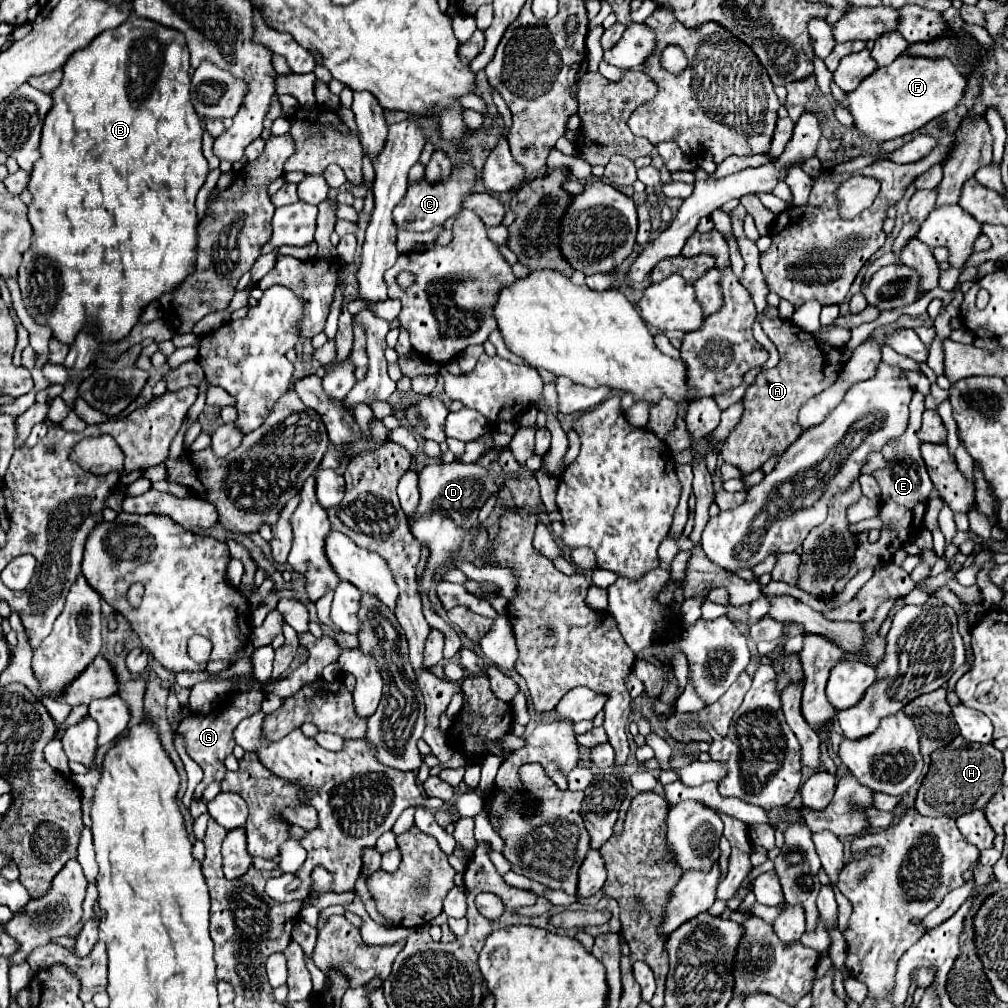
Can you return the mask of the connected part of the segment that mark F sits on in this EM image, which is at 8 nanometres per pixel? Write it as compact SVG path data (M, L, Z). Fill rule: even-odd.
M904 53L892 65L876 69L848 95L854 127L876 141L890 141L914 133L928 121L952 111L962 99L966 83L968 79L946 57L930 59Z

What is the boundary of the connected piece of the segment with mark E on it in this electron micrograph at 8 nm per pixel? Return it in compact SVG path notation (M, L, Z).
M914 391L914 397L910 401L910 419L908 419L908 427L906 431L888 441L884 447L882 447L882 457L886 461L886 467L880 469L880 471L874 471L874 479L878 481L880 485L880 491L882 491L882 499L880 499L880 505L882 505L882 513L880 513L880 519L890 527L890 529L884 529L878 543L858 543L856 551L854 551L854 559L852 559L852 565L848 567L848 573L840 577L840 581L836 581L834 585L834 591L836 593L842 593L846 581L850 577L856 575L856 571L864 569L864 567L880 567L882 563L890 563L892 561L892 555L896 553L896 549L902 547L902 543L910 537L910 535L916 535L924 521L924 511L926 511L926 503L928 503L928 495L930 495L930 489L934 487L930 477L928 477L928 471L926 471L926 465L924 465L924 459L920 455L920 439L918 439L918 429L920 429L920 419L922 419L922 413L924 413L924 395Z

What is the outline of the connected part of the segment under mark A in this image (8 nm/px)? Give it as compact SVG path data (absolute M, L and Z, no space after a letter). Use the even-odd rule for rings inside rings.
M728 201L722 211L730 217L732 233L734 233L734 239L738 243L740 255L744 259L744 273L742 273L742 277L738 281L742 281L742 285L750 291L750 295L754 299L754 305L758 309L758 321L762 325L762 329L772 329L770 339L772 339L772 343L776 345L776 349L780 353L780 363L770 371L758 373L754 383L746 389L742 419L732 429L732 433L728 435L728 439L724 441L724 445L720 449L720 455L722 455L722 459L726 463L738 465L742 469L742 473L748 475L748 473L760 469L770 457L780 457L798 439L798 435L802 433L802 427L798 427L798 411L800 411L800 407L810 397L818 395L820 391L824 391L828 385L832 385L838 379L838 375L844 369L844 365L848 363L852 351L846 349L846 345L832 347L830 343L826 343L820 337L820 331L816 331L816 337L814 337L810 333L796 331L800 327L796 327L792 321L770 319L770 317L764 315L766 313L766 295L770 291L768 291L768 285L764 281L762 271L758 269L758 253L760 251L754 245L754 241L750 241L744 235L742 219L732 217L732 209L736 205L738 203ZM828 365L834 365L834 375L824 375Z

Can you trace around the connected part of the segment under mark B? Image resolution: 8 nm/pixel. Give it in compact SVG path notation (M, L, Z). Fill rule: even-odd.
M132 15L120 27L100 33L86 49L76 51L68 59L68 63L64 65L62 85L52 93L54 109L46 115L44 127L42 127L42 141L40 141L42 157L40 157L40 161L34 163L32 179L28 185L28 191L32 193L32 203L28 205L28 221L30 221L34 233L32 233L32 245L24 253L24 259L18 269L18 279L16 279L20 285L22 299L26 303L28 313L32 315L32 319L36 323L48 325L52 329L52 337L58 339L60 343L72 345L76 335L82 329L86 329L86 325L94 325L94 329L98 329L100 343L108 343L108 341L114 343L114 341L128 337L132 327L138 323L144 307L150 305L152 301L156 301L160 295L178 289L182 285L182 281L188 275L192 275L192 271L194 271L196 247L198 247L198 235L196 235L198 213L196 213L194 203L196 203L196 195L198 195L200 187L204 185L204 181L210 173L210 167L208 167L206 157L202 155L200 117L190 103L188 69L190 69L188 47L186 47L186 39L182 37L182 33L178 33L176 29L166 29L164 25L152 23L148 19L140 19L136 15ZM36 291L38 291L38 297L40 297L40 293L54 295L56 305L48 313L36 313L36 307L34 307Z

